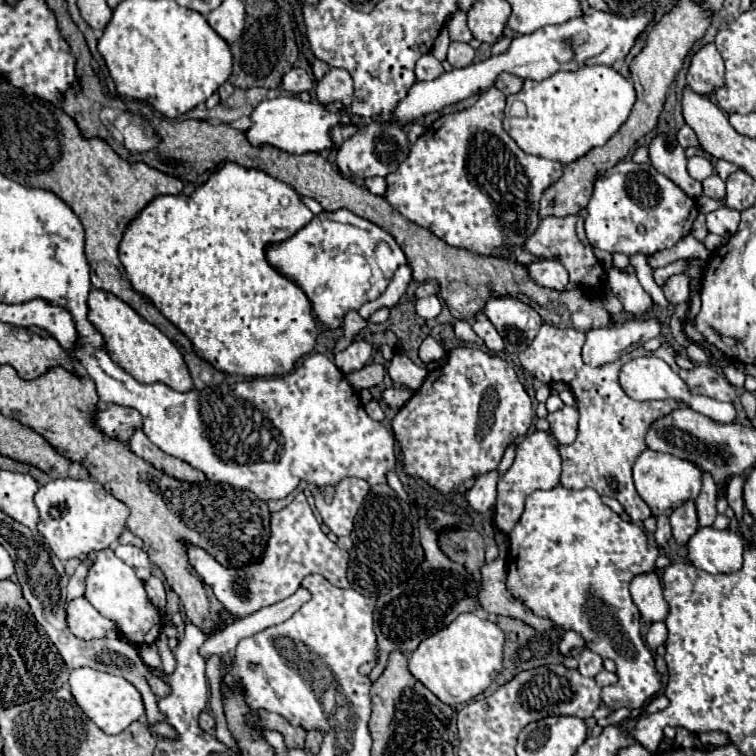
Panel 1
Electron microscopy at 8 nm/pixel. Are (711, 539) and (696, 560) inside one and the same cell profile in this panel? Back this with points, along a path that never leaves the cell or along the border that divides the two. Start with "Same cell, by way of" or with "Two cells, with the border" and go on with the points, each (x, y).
Same cell, by way of (703, 544)

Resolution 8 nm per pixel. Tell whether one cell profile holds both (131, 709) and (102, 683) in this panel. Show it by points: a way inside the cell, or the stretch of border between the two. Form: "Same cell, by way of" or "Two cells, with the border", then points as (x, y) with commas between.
Same cell, by way of (128, 697)

